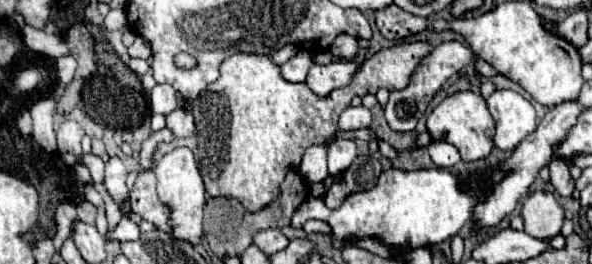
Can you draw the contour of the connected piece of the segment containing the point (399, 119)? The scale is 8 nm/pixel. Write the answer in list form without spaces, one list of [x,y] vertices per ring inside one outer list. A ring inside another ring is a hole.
[[[449,41],[445,45],[439,45],[433,49],[433,53],[429,53],[429,57],[425,57],[425,61],[421,61],[421,69],[417,69],[417,73],[413,73],[413,81],[409,81],[409,85],[403,89],[403,91],[393,91],[389,95],[389,101],[387,101],[387,107],[385,107],[385,119],[389,123],[389,127],[393,131],[401,131],[401,133],[407,133],[407,131],[413,131],[417,127],[417,121],[423,117],[423,113],[427,111],[431,99],[437,95],[437,91],[443,87],[443,83],[459,73],[467,63],[475,63],[477,69],[481,71],[481,75],[485,77],[495,77],[499,75],[487,61],[481,61],[473,55],[473,51],[469,47],[465,47],[463,43],[459,41]]]

